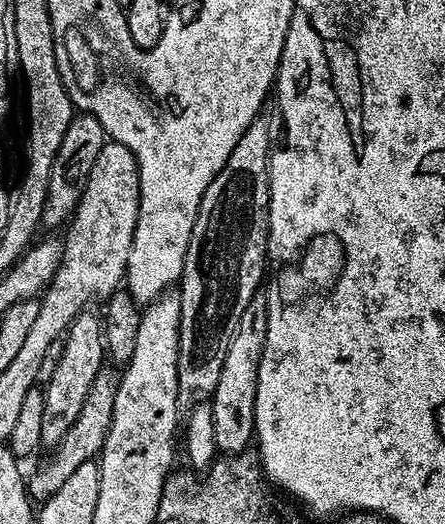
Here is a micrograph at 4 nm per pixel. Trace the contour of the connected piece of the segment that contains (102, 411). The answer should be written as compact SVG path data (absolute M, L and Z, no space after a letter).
M103 365L93 380L93 388L89 388L89 396L85 396L85 404L81 404L81 412L77 412L77 420L73 420L73 428L65 432L58 446L50 451L51 454L35 470L35 475L26 479L27 493L32 499L42 500L53 496L70 474L81 464L98 459L103 453L105 436L109 436L109 424L113 424L113 400L117 400L117 388L120 375L110 370L110 365Z

